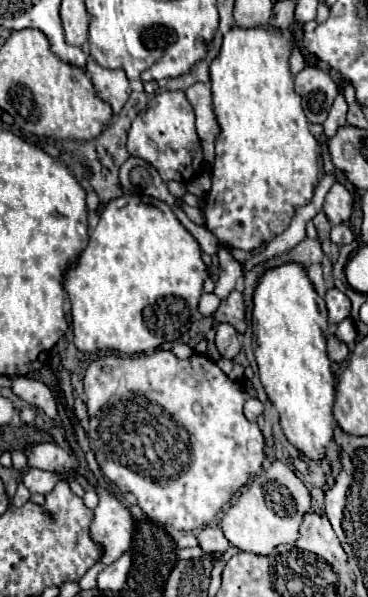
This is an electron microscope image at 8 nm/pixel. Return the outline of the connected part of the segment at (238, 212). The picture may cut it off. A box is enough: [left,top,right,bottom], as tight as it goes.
[202,26,320,250]

